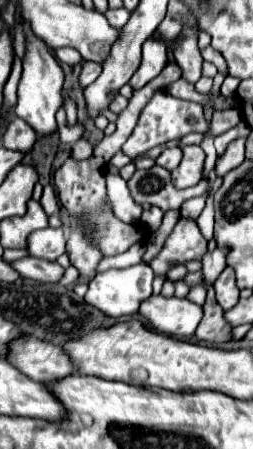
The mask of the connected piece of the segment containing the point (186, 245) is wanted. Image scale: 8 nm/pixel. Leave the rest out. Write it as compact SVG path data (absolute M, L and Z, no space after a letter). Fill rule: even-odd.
M180 218L174 226L172 234L168 236L162 252L152 260L152 270L160 276L166 274L172 262L186 262L186 260L200 260L206 252L206 238L202 236L196 220Z

